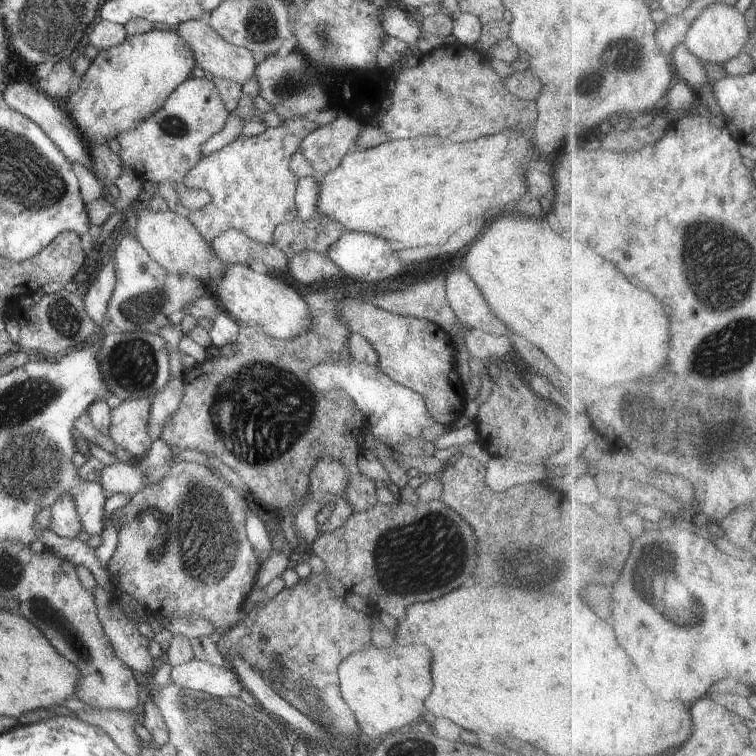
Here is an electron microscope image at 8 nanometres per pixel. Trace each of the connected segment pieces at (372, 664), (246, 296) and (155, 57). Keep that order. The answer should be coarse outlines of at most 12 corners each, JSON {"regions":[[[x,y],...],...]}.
{"regions":[[[372,646],[338,668],[369,744],[416,725],[432,692],[426,646]],[[230,263],[218,302],[234,322],[292,340],[310,303],[254,266]],[[176,31],[98,53],[60,103],[90,150],[192,76]]]}

